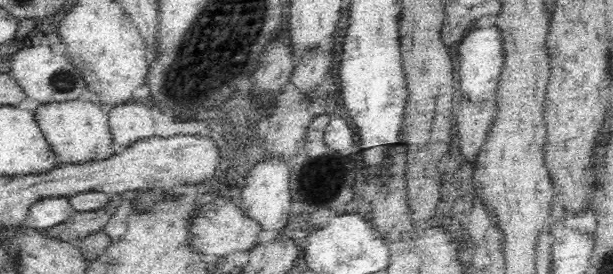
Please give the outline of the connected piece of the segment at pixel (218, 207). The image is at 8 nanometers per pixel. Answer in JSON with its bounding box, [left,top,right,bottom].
[192,197,263,256]

